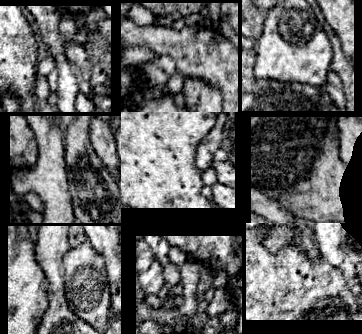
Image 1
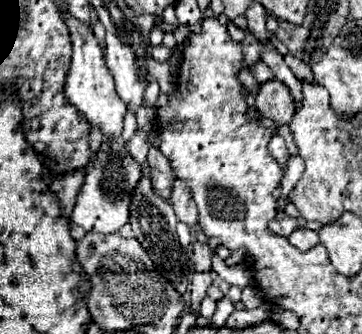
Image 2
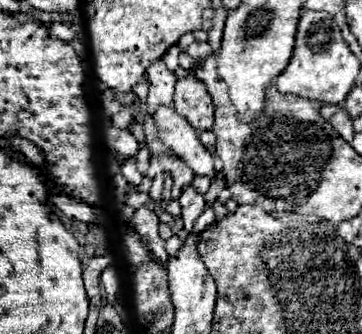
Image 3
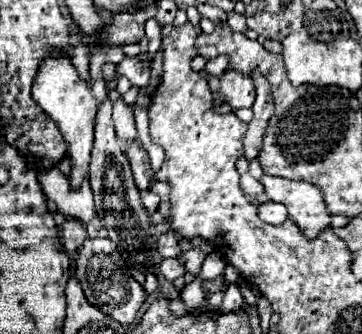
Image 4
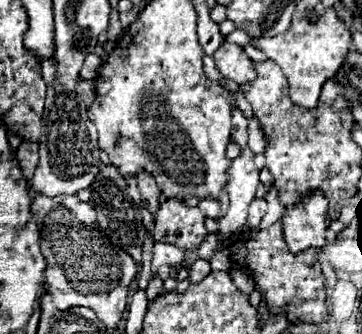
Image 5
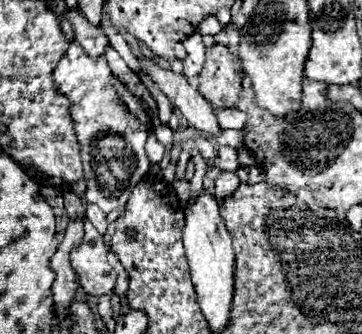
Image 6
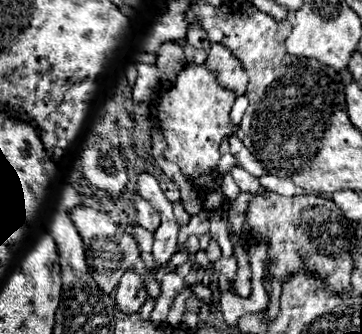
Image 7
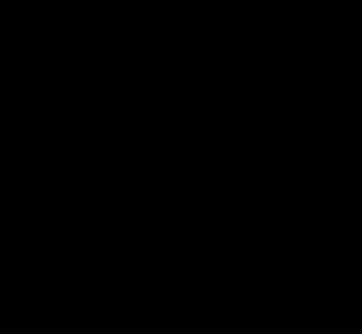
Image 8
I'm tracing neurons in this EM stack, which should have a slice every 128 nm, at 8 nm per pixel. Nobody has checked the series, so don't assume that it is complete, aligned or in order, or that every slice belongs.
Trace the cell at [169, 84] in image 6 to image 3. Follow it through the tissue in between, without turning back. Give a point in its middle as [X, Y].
[174, 130]

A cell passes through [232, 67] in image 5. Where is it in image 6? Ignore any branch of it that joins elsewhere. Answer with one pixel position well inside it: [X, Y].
[219, 83]

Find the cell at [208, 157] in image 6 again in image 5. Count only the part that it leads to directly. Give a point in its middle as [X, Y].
[258, 209]

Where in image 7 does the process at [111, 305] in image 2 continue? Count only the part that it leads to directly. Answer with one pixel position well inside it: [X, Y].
[111, 253]

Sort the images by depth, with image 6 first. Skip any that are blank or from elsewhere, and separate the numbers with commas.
6, 3, 7, 1, 4, 2, 5

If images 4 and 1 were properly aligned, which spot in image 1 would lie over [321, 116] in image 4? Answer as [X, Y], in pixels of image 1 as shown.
[300, 125]

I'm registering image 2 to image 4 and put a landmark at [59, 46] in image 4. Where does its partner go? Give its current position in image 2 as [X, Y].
[88, 44]

